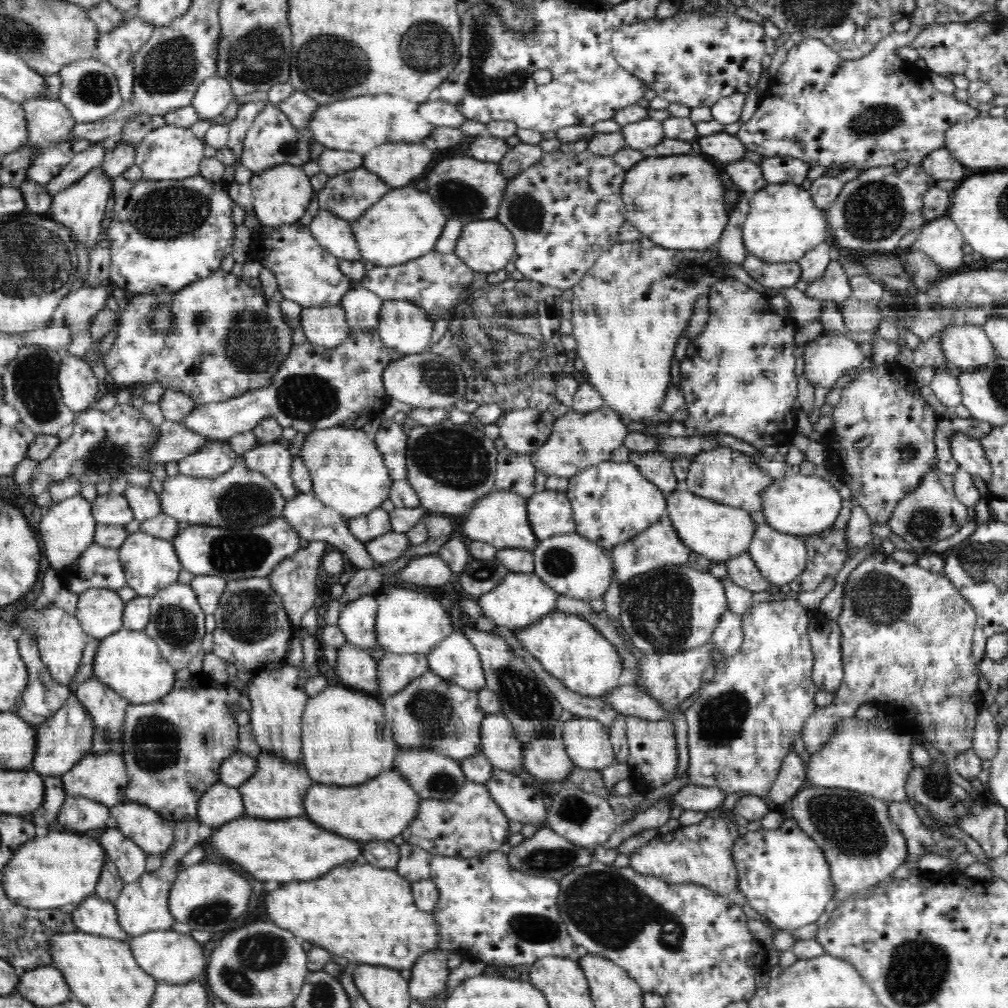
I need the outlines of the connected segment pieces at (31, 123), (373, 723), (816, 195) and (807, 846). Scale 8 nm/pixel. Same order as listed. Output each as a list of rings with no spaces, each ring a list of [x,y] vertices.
[[[48,97],[24,100],[22,109],[26,114],[26,127],[29,128],[29,144],[39,155],[34,156],[32,165],[26,170],[26,178],[38,184],[48,184],[65,168],[76,152],[72,150],[72,140],[67,140],[69,132],[76,124],[72,113],[57,98]]]
[[[342,684],[326,686],[323,691],[307,700],[302,714],[301,729],[301,762],[315,783],[338,784],[344,787],[364,784],[380,772],[392,770],[394,760],[397,760],[398,744],[386,720],[381,698],[352,690]]]
[[[856,167],[841,168],[840,174],[837,176],[824,175],[813,180],[809,189],[812,201],[821,210],[826,210],[838,198],[844,189],[844,185],[858,178],[862,173],[863,170],[856,169]]]
[[[793,818],[784,820],[782,825],[774,830],[761,826],[756,831],[739,835],[732,846],[732,859],[738,872],[737,891],[742,891],[750,907],[779,929],[793,931],[802,925],[815,923],[821,914],[824,914],[828,902],[836,898],[830,867],[827,866],[823,852],[814,840],[797,826]]]

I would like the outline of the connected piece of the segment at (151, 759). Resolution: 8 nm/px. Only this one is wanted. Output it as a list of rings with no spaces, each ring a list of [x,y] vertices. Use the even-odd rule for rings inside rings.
[[[200,674],[193,675],[190,679],[177,679],[176,682],[174,682],[174,688],[172,688],[172,691],[166,694],[164,698],[156,700],[156,702],[146,704],[130,704],[126,709],[125,717],[123,718],[123,723],[121,724],[121,745],[123,746],[121,753],[123,755],[123,759],[125,760],[129,780],[128,786],[125,790],[126,798],[130,801],[138,801],[138,803],[154,809],[158,814],[164,817],[165,820],[171,822],[174,820],[197,818],[198,804],[200,803],[202,796],[205,796],[205,793],[210,787],[213,786],[213,784],[220,783],[220,776],[218,776],[218,772],[220,772],[222,762],[239,752],[239,725],[228,712],[228,705],[231,705],[232,703],[238,703],[242,710],[250,709],[250,701],[248,700],[248,695],[246,695],[245,691],[238,690],[238,688],[234,687],[234,685],[225,685],[218,682],[212,683]]]

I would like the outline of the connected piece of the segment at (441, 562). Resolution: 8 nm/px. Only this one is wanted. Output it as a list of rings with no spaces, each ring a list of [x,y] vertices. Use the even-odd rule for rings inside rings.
[[[438,554],[412,558],[398,575],[407,583],[435,588],[455,578],[448,563]]]

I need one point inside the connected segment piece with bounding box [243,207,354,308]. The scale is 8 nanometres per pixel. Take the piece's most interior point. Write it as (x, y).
(305, 273)

